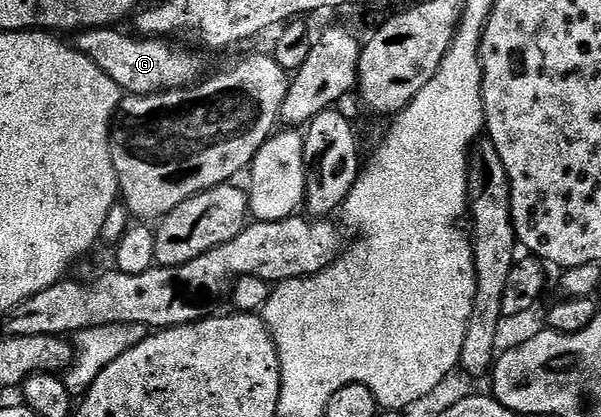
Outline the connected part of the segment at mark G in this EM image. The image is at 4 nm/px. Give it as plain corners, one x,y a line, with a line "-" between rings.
114,26
84,28
73,37
72,43
80,54
96,62
96,66
100,66
100,70
104,70
123,93
150,96
154,92
167,92
170,88
188,88
198,83
203,75
202,60
196,53
186,48
170,48
171,41
166,38
139,38
118,30

